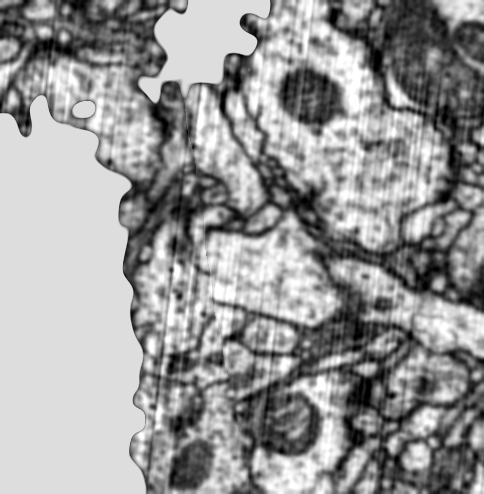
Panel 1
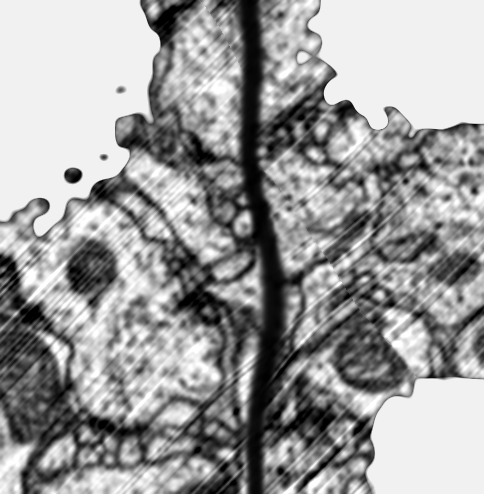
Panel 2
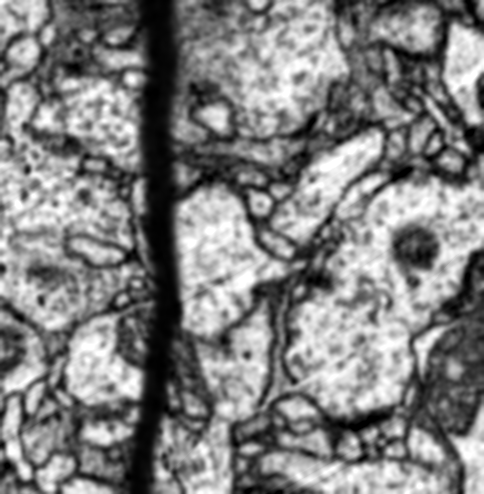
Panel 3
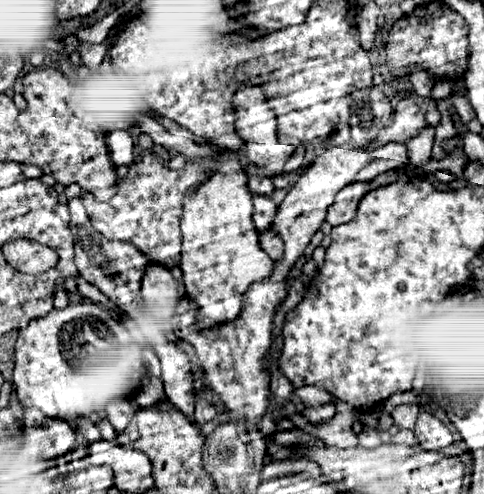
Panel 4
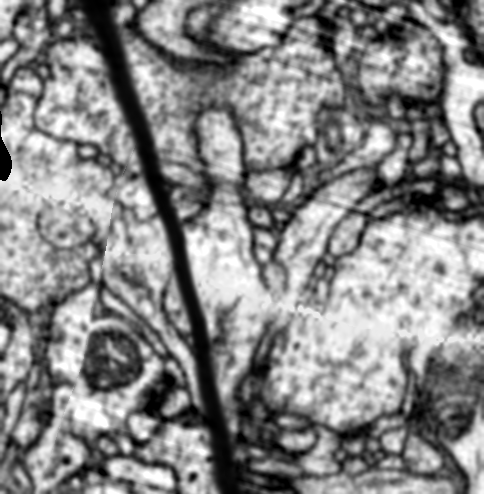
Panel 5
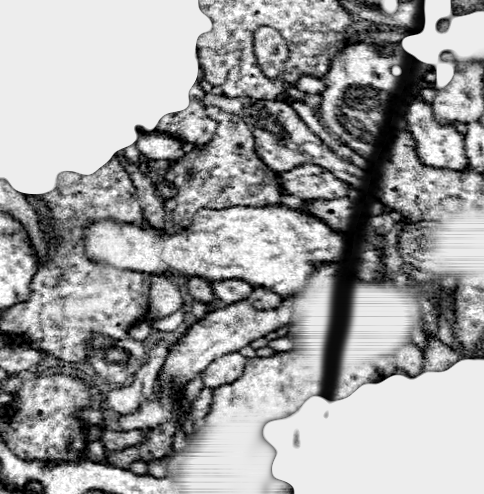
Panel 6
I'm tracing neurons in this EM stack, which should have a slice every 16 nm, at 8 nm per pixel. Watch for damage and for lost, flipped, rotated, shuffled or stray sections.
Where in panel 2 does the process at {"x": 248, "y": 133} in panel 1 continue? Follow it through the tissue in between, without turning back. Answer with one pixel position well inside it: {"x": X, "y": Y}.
{"x": 148, "y": 217}

